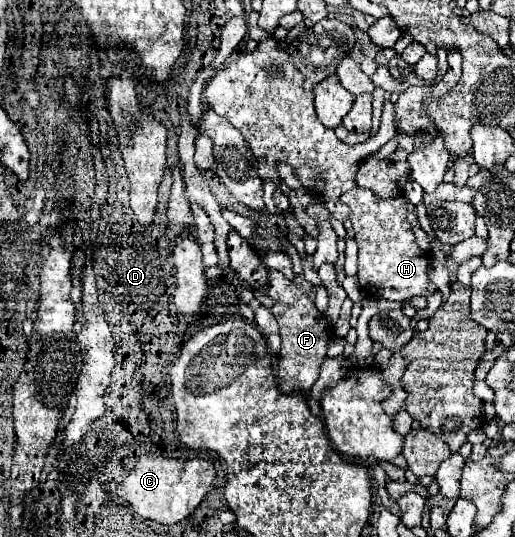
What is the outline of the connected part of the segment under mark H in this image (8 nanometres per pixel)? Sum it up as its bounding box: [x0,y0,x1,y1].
[341,186,437,300]

